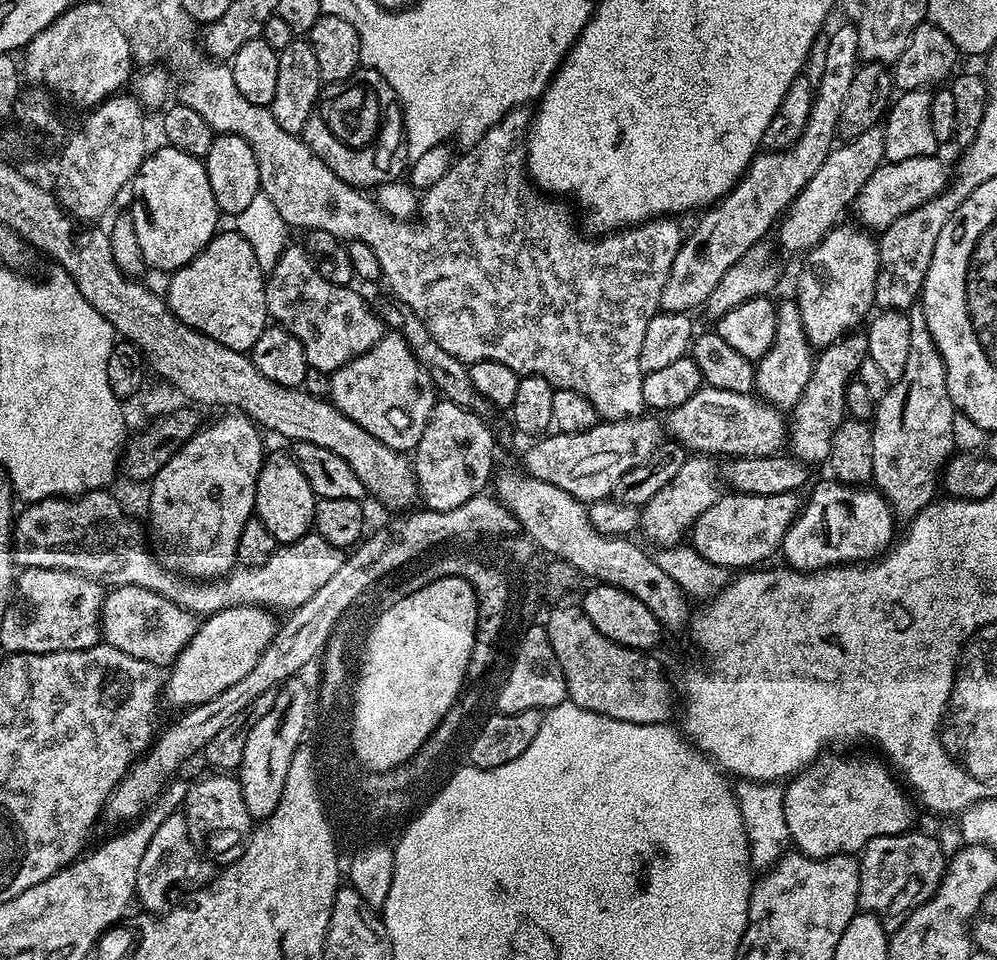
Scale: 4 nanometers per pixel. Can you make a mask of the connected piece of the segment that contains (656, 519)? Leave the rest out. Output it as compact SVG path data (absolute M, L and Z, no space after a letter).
M692 454L687 457L687 459L682 462L682 468L678 470L674 478L670 479L670 482L658 490L656 494L647 504L643 505L642 511L640 513L640 526L639 531L644 532L644 536L648 540L653 540L653 545L659 546L661 548L674 548L681 543L680 540L689 535L692 524L700 515L703 514L707 508L714 506L714 502L718 502L722 495L722 489L720 489L720 484L722 488L722 472L716 469L717 462L711 455L699 455Z

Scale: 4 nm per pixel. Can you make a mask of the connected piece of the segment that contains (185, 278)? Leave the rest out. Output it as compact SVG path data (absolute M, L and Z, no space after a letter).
M220 230L189 264L167 277L168 309L186 326L214 338L214 342L248 354L270 320L265 279L265 269L258 266L250 242L234 230Z

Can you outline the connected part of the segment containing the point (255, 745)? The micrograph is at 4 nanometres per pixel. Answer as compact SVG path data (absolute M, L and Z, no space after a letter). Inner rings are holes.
M303 675L292 676L275 689L276 701L272 712L284 720L265 718L248 729L238 779L242 786L242 798L246 798L246 810L250 810L253 821L266 821L274 814L274 810L278 810L282 786L286 786L286 770L290 770L290 762L302 746L300 735L308 728L308 711L311 713L314 708L313 693L308 693L308 684L304 679Z

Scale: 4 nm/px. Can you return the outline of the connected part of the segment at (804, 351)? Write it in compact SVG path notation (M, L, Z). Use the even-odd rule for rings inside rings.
M788 298L785 304L777 303L774 343L755 365L755 391L759 398L779 410L791 410L802 398L802 390L806 390L806 382L810 382L813 363L814 349L806 338L799 305L792 298Z

